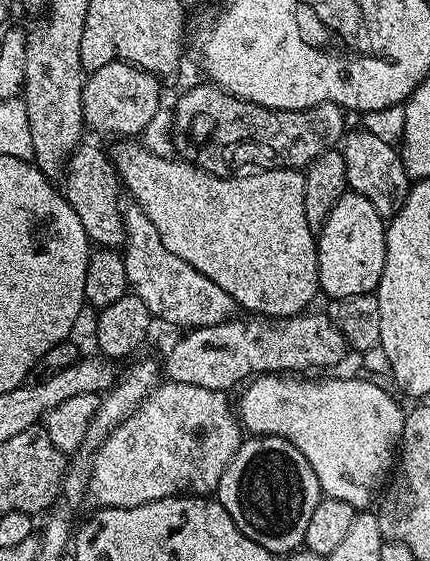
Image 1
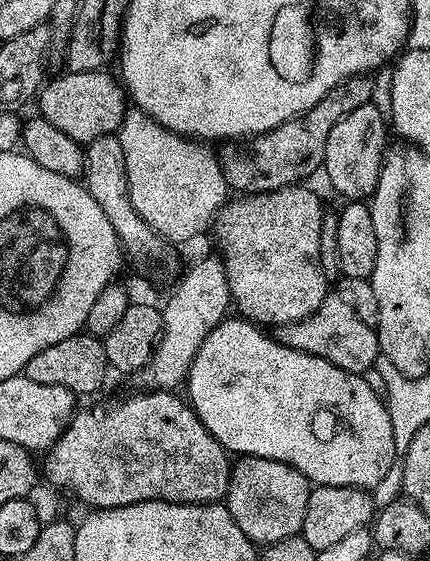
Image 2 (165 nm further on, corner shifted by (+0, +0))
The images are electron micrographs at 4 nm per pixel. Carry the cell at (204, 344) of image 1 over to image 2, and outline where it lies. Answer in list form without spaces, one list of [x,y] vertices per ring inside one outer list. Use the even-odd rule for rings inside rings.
[[[335,294],[325,296],[324,301],[306,318],[298,322],[281,324],[275,329],[275,338],[280,344],[305,352],[318,358],[326,358],[334,366],[347,372],[367,373],[381,359],[380,343],[376,337],[375,327],[362,322],[354,310],[342,298]]]

